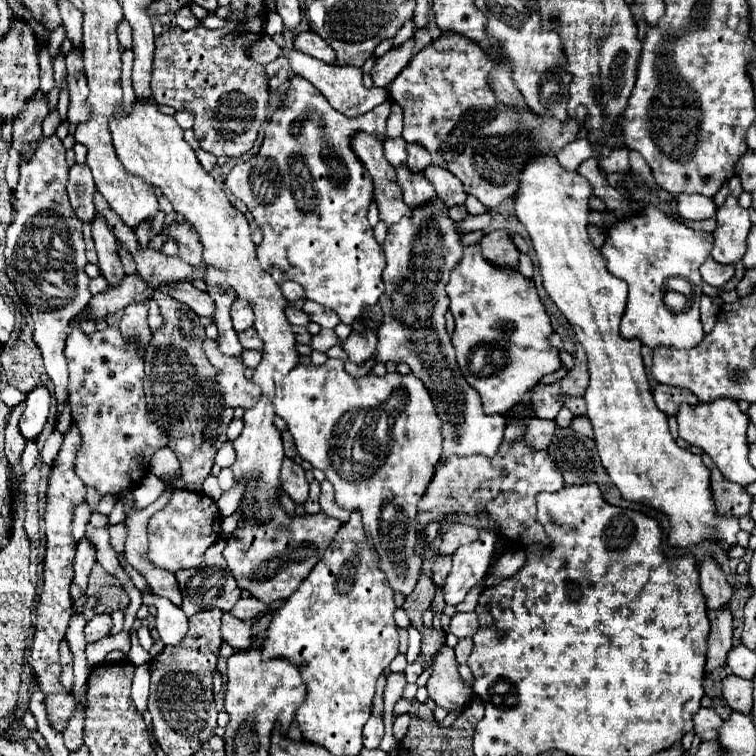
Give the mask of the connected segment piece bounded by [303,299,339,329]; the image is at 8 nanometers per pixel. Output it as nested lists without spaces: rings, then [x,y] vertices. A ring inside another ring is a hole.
[[[305,299],[303,303],[303,311],[309,315],[309,319],[325,329],[333,329],[337,323],[339,323],[339,317],[337,313],[333,313],[333,309],[327,309],[323,305],[317,305],[315,301],[309,301]]]

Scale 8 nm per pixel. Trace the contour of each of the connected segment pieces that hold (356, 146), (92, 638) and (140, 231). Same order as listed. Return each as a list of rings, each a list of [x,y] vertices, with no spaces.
[[[357,133],[357,137],[353,137],[353,151],[359,155],[365,169],[373,177],[375,203],[381,221],[391,227],[401,217],[411,215],[409,207],[403,203],[403,193],[397,183],[395,169],[383,155],[383,141],[369,133]]]
[[[95,615],[91,621],[87,621],[85,627],[85,639],[87,643],[95,643],[101,637],[107,637],[111,631],[111,617],[109,615]]]
[[[158,211],[149,221],[143,221],[136,229],[136,236],[141,249],[147,248],[149,241],[163,230],[166,214]]]

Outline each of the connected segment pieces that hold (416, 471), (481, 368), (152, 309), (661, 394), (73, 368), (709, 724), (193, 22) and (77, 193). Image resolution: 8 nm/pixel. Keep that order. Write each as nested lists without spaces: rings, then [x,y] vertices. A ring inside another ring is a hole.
[[[327,359],[323,365],[315,367],[315,365],[297,365],[295,369],[291,369],[289,375],[283,375],[277,379],[275,383],[277,391],[275,391],[275,397],[273,397],[273,405],[275,405],[275,413],[279,417],[283,417],[287,421],[287,427],[295,439],[295,445],[297,445],[297,453],[301,455],[301,459],[309,461],[315,469],[321,469],[325,471],[327,479],[333,483],[335,491],[337,491],[337,503],[347,509],[347,511],[359,511],[363,515],[363,529],[365,529],[365,535],[373,541],[375,545],[375,551],[379,555],[379,569],[387,575],[387,581],[391,585],[393,591],[397,593],[403,593],[405,597],[413,593],[415,585],[417,585],[417,579],[421,575],[421,565],[423,565],[423,557],[415,553],[415,545],[417,545],[417,503],[419,499],[425,495],[427,491],[427,485],[429,481],[433,479],[435,475],[435,467],[441,459],[441,443],[443,443],[443,435],[441,435],[441,421],[435,413],[435,407],[433,407],[433,401],[431,401],[431,395],[429,391],[425,389],[425,385],[421,383],[421,379],[413,377],[413,373],[409,375],[399,375],[399,373],[387,373],[383,377],[377,377],[373,373],[369,375],[363,375],[363,377],[351,377],[345,369],[343,369],[343,361],[337,361],[337,359]],[[385,505],[393,505],[397,511],[403,513],[405,519],[381,519],[381,511]],[[397,541],[403,541],[403,545],[399,545]]]
[[[471,245],[465,247],[463,259],[453,269],[445,289],[451,299],[449,309],[455,317],[455,331],[451,339],[457,355],[457,365],[465,381],[479,393],[483,401],[483,411],[487,415],[509,411],[523,397],[523,393],[529,391],[529,387],[539,383],[541,377],[559,369],[559,353],[547,341],[547,337],[553,333],[551,319],[543,303],[539,301],[533,281],[527,281],[521,273],[501,273],[501,269],[489,267],[487,261],[481,257],[479,245]]]
[[[149,301],[147,305],[149,305],[149,329],[155,333],[155,331],[161,327],[163,317],[161,317],[159,307],[157,307],[157,303],[155,303],[155,301]]]
[[[657,385],[653,391],[653,397],[657,407],[665,415],[675,415],[679,411],[679,405],[683,403],[697,405],[697,397],[693,397],[693,393],[685,393],[685,389],[677,389],[671,385]]]
[[[69,325],[65,341],[65,357],[69,365],[69,407],[71,419],[81,433],[81,445],[77,449],[75,473],[89,487],[95,487],[101,495],[117,495],[125,485],[133,485],[133,479],[145,475],[145,463],[157,449],[167,445],[167,433],[149,419],[149,409],[143,393],[143,349],[133,339],[125,339],[117,327],[105,331],[83,333],[79,325]]]
[[[705,707],[699,709],[693,721],[695,721],[695,731],[703,741],[715,741],[723,725],[723,719],[713,709],[705,709]]]
[[[187,5],[185,9],[181,9],[181,11],[177,11],[175,17],[177,17],[177,27],[181,27],[183,31],[189,31],[189,29],[193,29],[193,27],[199,25],[199,21],[197,21],[195,15],[191,13],[189,5]]]
[[[73,165],[67,183],[67,195],[71,201],[71,209],[81,221],[93,221],[95,205],[93,205],[93,177],[87,165]]]

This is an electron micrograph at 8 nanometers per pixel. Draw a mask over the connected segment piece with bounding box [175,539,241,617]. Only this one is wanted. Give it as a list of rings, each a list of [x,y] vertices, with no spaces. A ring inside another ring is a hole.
[[[217,539],[205,551],[205,559],[203,559],[203,565],[199,569],[183,569],[183,571],[175,573],[175,577],[179,581],[181,595],[183,595],[181,609],[185,611],[187,617],[191,617],[197,611],[211,609],[211,607],[219,607],[221,611],[229,611],[237,603],[237,599],[241,597],[241,591],[237,589],[237,583],[233,581],[231,573],[225,569],[225,559],[221,557],[223,549],[225,549],[225,539]]]

